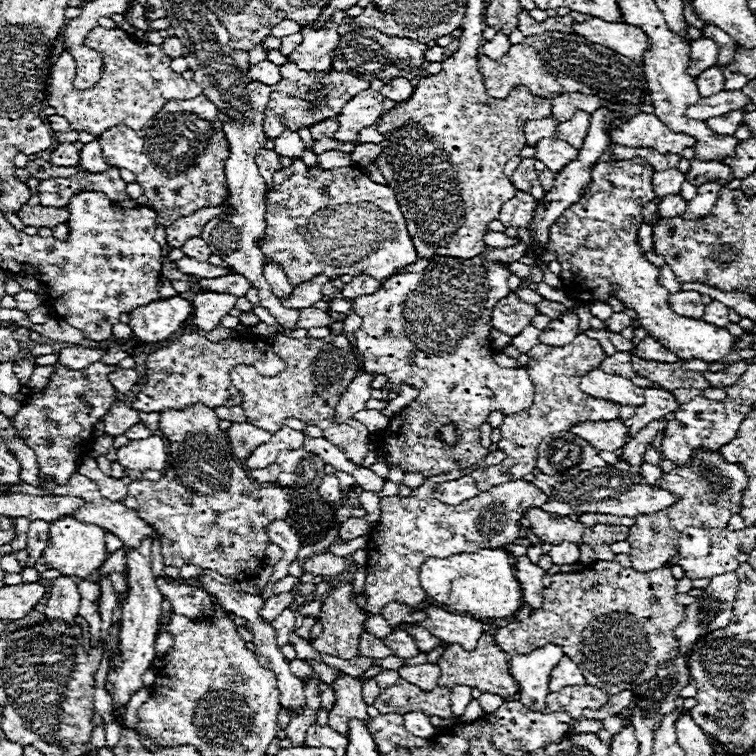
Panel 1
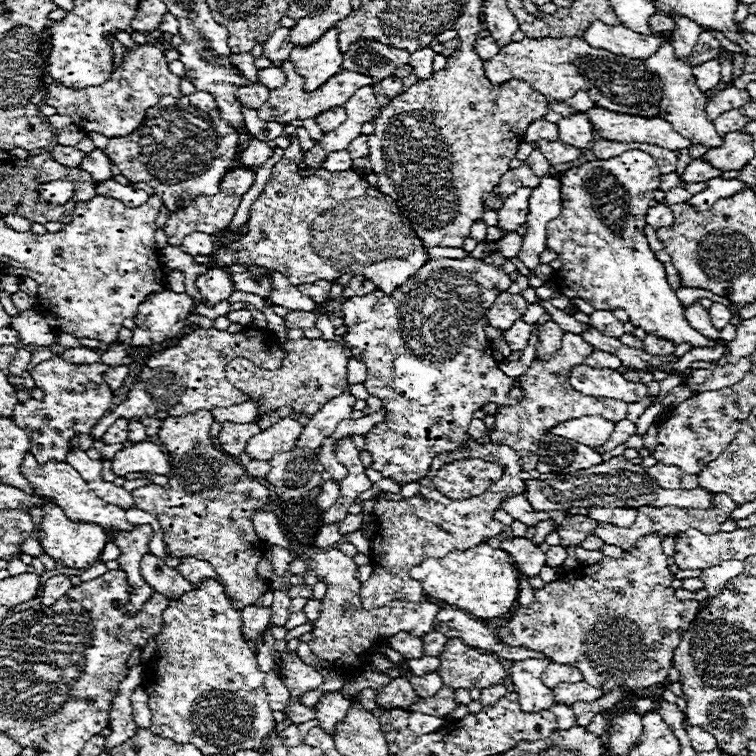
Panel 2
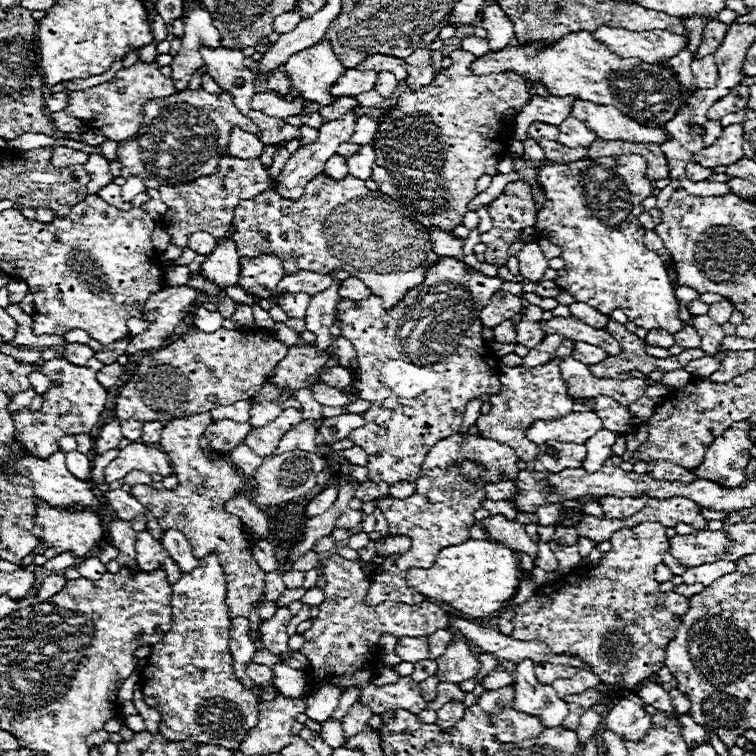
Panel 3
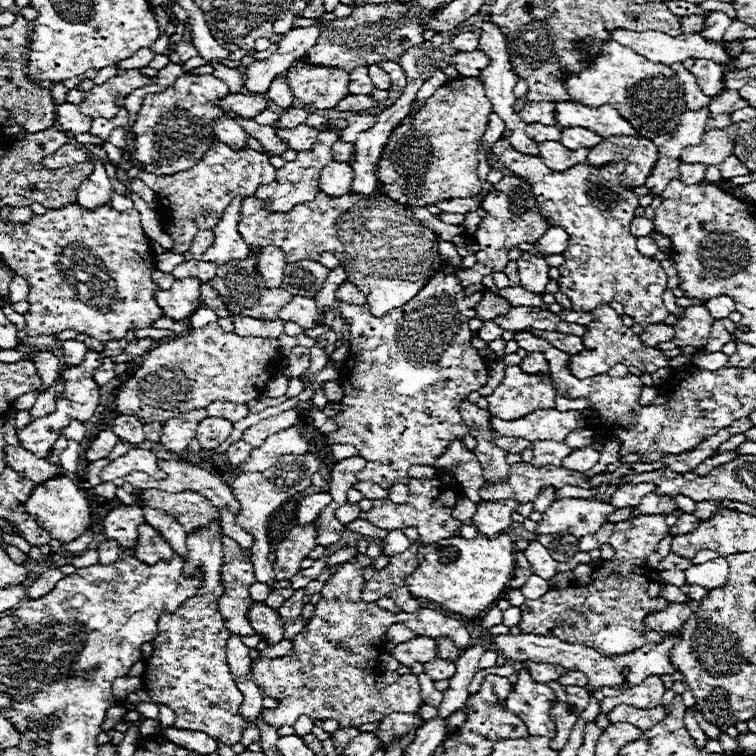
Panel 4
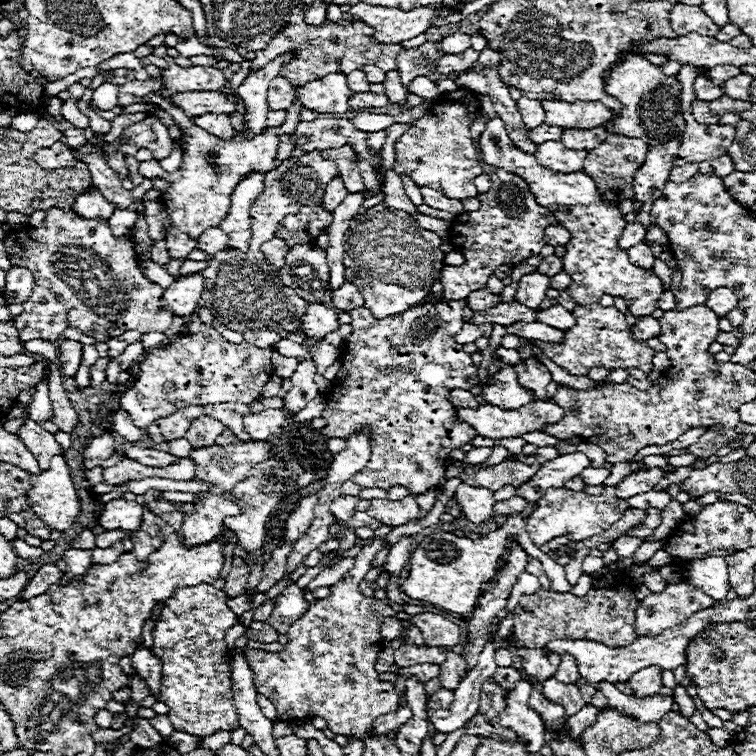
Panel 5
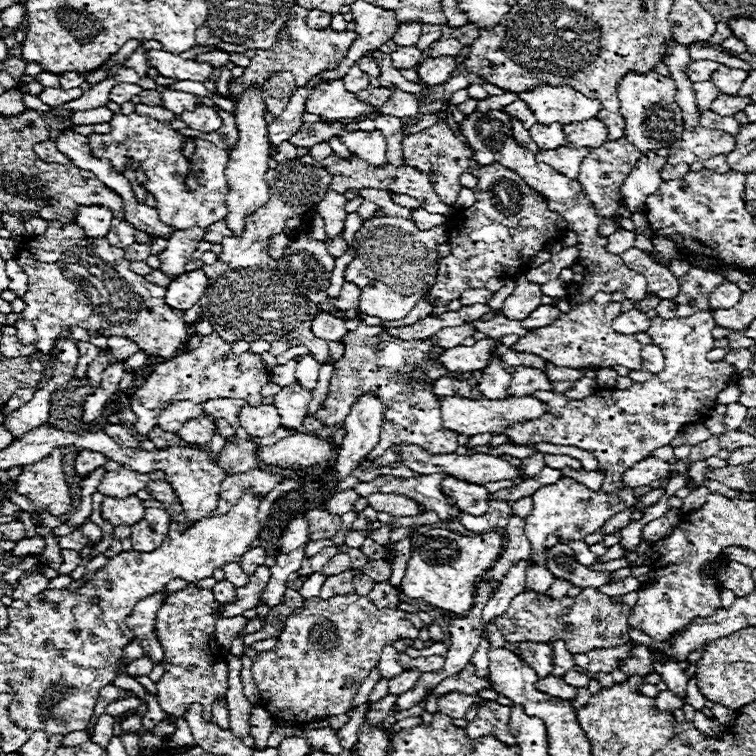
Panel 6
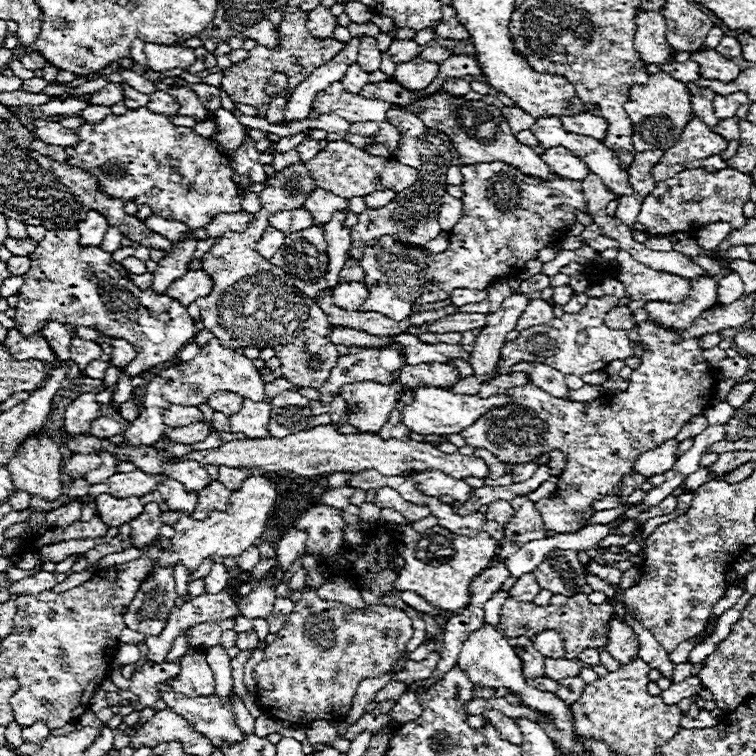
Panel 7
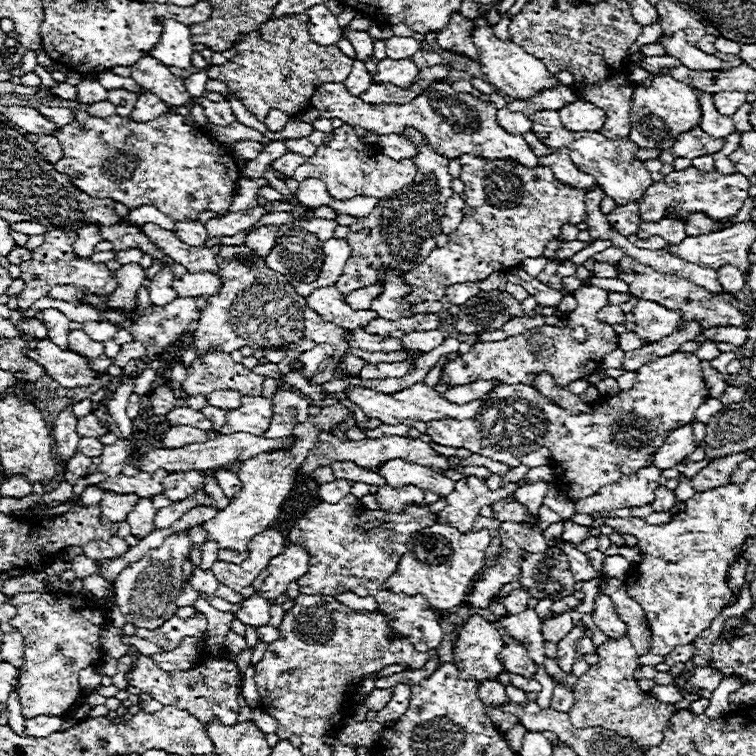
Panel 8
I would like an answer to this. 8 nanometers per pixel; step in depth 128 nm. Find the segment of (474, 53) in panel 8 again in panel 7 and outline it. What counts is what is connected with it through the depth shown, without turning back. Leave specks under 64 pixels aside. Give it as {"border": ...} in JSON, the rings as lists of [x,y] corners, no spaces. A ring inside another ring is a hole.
{"border":[[[442,6],[442,22],[436,26],[436,34],[442,38],[454,38],[454,40],[466,40],[468,30],[456,20],[456,10],[452,6]]]}

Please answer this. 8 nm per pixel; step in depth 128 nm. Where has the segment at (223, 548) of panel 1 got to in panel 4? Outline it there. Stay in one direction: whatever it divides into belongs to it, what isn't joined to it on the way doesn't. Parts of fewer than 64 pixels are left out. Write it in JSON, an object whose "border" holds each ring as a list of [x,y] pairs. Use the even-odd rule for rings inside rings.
{"border":[[[194,410],[194,412],[188,412],[186,416],[182,418],[170,418],[164,422],[162,426],[162,438],[160,438],[160,444],[178,454],[180,458],[186,454],[186,446],[188,442],[196,436],[196,426],[198,422],[202,422],[202,418],[206,418],[206,410]],[[144,490],[140,498],[146,506],[158,508],[174,516],[174,520],[184,526],[186,534],[192,534],[196,528],[208,526],[212,520],[220,522],[220,510],[212,506],[208,498],[192,490],[184,490],[178,494],[166,494],[162,490]],[[222,536],[222,546],[224,546],[224,596],[220,598],[220,614],[224,616],[226,628],[230,630],[230,634],[240,634],[240,636],[250,636],[256,634],[254,628],[250,626],[248,620],[248,610],[252,608],[252,598],[250,598],[250,586],[256,582],[254,576],[254,566],[250,562],[250,558],[244,556],[242,548],[228,536]]]}

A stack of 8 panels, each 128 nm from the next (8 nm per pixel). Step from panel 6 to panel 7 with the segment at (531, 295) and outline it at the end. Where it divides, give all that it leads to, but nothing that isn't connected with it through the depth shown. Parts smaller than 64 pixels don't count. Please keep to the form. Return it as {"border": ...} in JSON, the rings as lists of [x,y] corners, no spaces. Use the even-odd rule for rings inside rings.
{"border":[[[512,294],[502,302],[502,306],[496,312],[488,314],[486,330],[480,330],[472,350],[472,368],[474,376],[480,382],[496,378],[498,372],[496,368],[500,362],[502,346],[506,342],[506,334],[516,328],[518,318],[526,310],[528,302],[530,302],[528,296]]]}

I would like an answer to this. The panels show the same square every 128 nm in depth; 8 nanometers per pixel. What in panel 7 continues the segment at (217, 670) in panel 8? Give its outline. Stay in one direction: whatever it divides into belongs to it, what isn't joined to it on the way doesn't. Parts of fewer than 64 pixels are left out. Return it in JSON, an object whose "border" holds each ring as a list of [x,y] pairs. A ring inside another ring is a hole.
{"border":[[[160,684],[162,700],[182,718],[186,718],[196,732],[204,734],[212,746],[218,750],[224,742],[242,742],[244,734],[234,724],[234,714],[230,712],[228,698],[220,700],[218,696],[210,698],[186,698],[182,694],[170,692],[166,684]]]}

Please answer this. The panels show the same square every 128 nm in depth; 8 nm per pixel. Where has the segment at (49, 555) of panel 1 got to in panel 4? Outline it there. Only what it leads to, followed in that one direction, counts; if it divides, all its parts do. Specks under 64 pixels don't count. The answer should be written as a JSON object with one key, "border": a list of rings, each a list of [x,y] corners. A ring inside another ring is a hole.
{"border":[[[68,476],[54,478],[50,482],[44,482],[42,486],[36,486],[32,496],[26,502],[26,508],[36,518],[36,522],[46,532],[50,532],[52,538],[56,538],[60,542],[72,542],[72,540],[80,538],[92,524],[92,510],[90,510],[86,496]]]}

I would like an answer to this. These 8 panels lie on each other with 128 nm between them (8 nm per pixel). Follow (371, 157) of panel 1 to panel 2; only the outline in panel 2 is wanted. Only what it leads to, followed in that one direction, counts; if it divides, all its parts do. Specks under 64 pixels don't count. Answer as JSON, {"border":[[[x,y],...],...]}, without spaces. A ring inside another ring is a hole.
{"border":[[[360,134],[358,138],[354,138],[354,142],[346,148],[350,152],[350,158],[356,160],[356,158],[366,158],[368,156],[368,136],[366,134]]]}

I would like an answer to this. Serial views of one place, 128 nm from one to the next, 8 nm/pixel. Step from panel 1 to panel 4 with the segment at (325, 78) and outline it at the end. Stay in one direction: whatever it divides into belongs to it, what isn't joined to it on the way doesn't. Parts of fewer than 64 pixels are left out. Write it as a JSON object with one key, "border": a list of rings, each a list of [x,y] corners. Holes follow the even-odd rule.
{"border":[[[360,66],[360,68],[354,68],[350,72],[350,84],[348,84],[348,92],[350,94],[370,94],[374,90],[374,84],[372,84],[372,78],[368,74],[368,68],[366,66]],[[228,94],[220,100],[220,106],[224,110],[234,110],[244,118],[254,118],[256,114],[266,112],[270,108],[270,102],[260,94]]]}

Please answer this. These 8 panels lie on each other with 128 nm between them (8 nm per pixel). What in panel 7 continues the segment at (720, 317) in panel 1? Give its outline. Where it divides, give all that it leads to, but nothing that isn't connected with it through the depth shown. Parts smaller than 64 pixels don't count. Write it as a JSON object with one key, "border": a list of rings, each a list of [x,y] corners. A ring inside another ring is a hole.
{"border":[[[726,274],[718,280],[718,304],[732,304],[744,294],[744,284],[738,274]]]}

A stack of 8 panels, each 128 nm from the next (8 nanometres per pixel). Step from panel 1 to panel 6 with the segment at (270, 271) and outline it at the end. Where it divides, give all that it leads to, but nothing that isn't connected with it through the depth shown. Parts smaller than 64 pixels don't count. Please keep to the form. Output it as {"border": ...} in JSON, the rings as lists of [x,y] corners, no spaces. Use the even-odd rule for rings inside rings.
{"border":[[[318,312],[312,320],[312,334],[316,338],[322,338],[322,340],[342,340],[346,336],[346,328],[344,328],[344,320],[342,318],[336,318],[328,312]]]}

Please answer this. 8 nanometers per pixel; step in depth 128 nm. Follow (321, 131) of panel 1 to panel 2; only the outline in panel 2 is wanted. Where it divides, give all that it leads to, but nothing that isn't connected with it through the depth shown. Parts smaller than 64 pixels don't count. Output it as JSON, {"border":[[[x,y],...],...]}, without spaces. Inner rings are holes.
{"border":[[[340,106],[340,110],[326,110],[326,114],[320,114],[316,118],[318,126],[322,132],[328,132],[328,130],[334,130],[336,126],[340,126],[342,122],[346,120],[346,110]]]}

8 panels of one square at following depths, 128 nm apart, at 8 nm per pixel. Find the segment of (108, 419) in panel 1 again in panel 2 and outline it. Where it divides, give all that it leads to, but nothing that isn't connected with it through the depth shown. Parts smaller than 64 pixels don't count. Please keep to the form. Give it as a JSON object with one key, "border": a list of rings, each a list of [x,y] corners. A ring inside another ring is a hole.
{"border":[[[118,418],[110,428],[108,428],[108,432],[104,434],[104,442],[106,444],[118,444],[118,442],[124,442],[126,438],[128,438],[128,424],[130,424],[130,420],[126,420],[126,418]]]}

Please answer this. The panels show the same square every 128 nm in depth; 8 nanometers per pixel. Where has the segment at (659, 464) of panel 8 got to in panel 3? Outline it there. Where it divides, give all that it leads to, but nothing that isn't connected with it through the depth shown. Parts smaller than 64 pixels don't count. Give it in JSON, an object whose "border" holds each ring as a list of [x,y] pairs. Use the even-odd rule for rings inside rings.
{"border":[[[602,498],[598,504],[608,518],[630,518],[642,510],[646,502],[648,498]]]}

